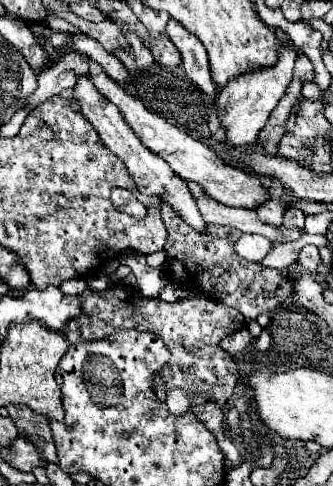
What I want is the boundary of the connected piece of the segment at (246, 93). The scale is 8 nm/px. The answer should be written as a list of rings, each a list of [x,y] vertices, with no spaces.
[[[273,29],[273,31],[281,39],[277,63],[271,65],[269,69],[255,69],[253,73],[241,73],[219,91],[219,99],[217,99],[219,117],[223,127],[227,129],[227,143],[233,147],[257,141],[259,131],[265,127],[271,111],[277,107],[279,99],[285,95],[285,89],[293,79],[293,65],[297,59],[297,51],[293,49],[293,43],[285,31],[281,29]]]

